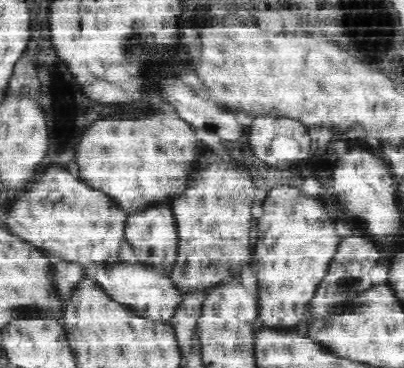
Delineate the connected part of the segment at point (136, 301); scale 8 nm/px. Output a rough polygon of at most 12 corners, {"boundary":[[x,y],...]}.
{"boundary":[[156,267],[98,268],[110,299],[151,321],[169,322],[185,296]]}

